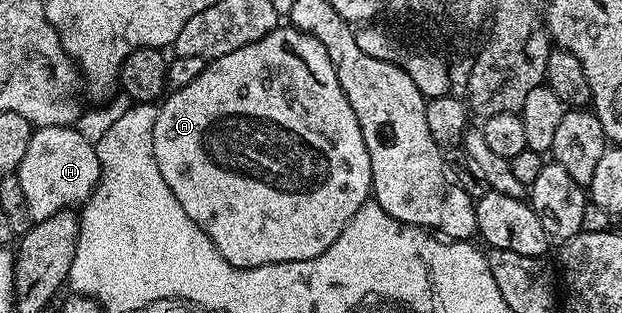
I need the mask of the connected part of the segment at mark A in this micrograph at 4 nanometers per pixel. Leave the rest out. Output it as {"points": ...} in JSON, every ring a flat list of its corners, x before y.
{"points":[[290,24,276,26,273,32,269,32,269,36,261,36,261,40,245,48,237,48,237,52,210,59,204,65,201,76,197,76,197,80,185,84,185,88,180,90,171,90,162,99,157,112,157,124,153,124,153,156,157,160,157,168,161,168,161,176,165,176,165,184,169,184,181,208,185,208,189,220,193,220,202,228,205,236,209,236,209,240,217,248,217,252,221,252,221,256,238,270,321,256,321,252,325,252,325,248,329,248,329,244,337,240,345,224,353,220,355,213,373,194,369,148,365,148,361,124,357,124,357,116,337,80,333,60,329,60,329,52,325,52,325,44,321,44,321,40,301,32]]}

